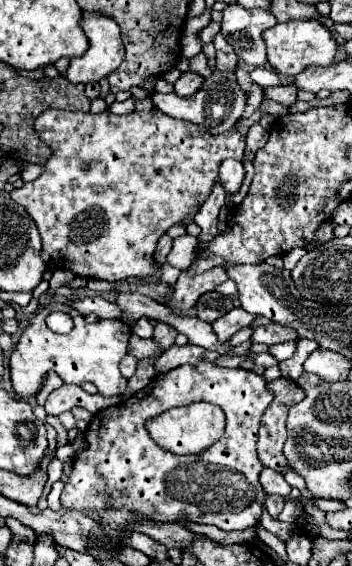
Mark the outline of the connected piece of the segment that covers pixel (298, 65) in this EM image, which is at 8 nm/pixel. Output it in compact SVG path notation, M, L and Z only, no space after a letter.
M290 20L286 24L276 24L274 28L264 32L264 42L270 66L286 76L296 76L310 64L330 66L336 56L336 42L320 20Z

